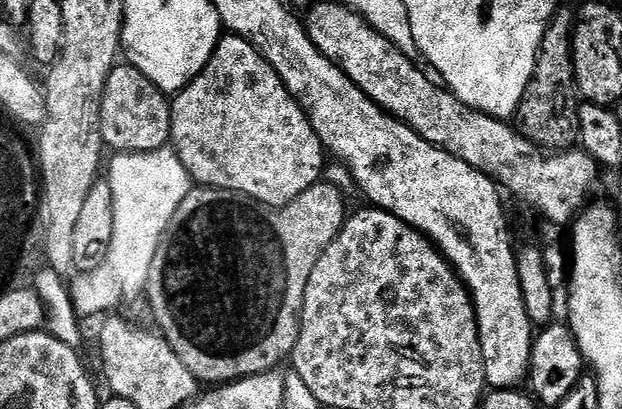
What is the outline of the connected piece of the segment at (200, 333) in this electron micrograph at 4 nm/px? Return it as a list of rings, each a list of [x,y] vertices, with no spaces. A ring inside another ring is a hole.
[[[317,183],[311,185],[306,191],[294,199],[290,204],[284,205],[282,208],[272,208],[266,203],[262,203],[261,200],[255,199],[253,196],[242,195],[241,193],[235,193],[229,189],[213,189],[211,187],[193,187],[189,194],[182,201],[182,205],[178,207],[178,211],[175,211],[173,221],[169,224],[168,231],[161,239],[160,246],[157,249],[157,254],[154,255],[153,265],[150,267],[149,281],[146,290],[146,300],[148,299],[148,305],[152,308],[152,313],[156,316],[156,321],[159,332],[162,334],[164,340],[170,343],[170,347],[174,351],[174,355],[178,355],[178,359],[182,359],[182,363],[186,363],[186,367],[190,367],[190,371],[195,375],[197,382],[204,383],[204,381],[216,381],[212,383],[231,383],[233,381],[239,381],[242,377],[249,377],[256,373],[265,373],[267,371],[275,370],[280,367],[280,363],[284,362],[291,356],[294,347],[297,345],[298,335],[301,334],[301,311],[305,305],[305,293],[306,287],[309,286],[310,274],[314,271],[314,264],[321,258],[322,251],[337,237],[340,233],[340,229],[343,225],[343,221],[346,217],[344,213],[344,197],[343,190],[332,183]]]

